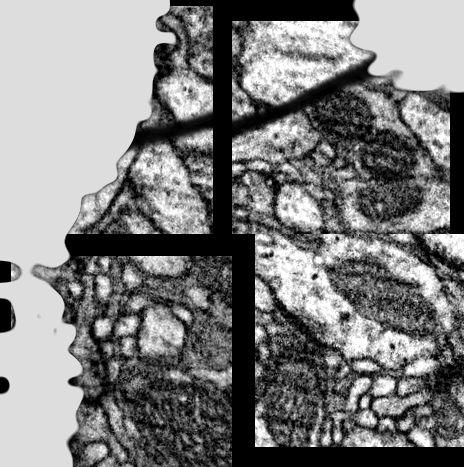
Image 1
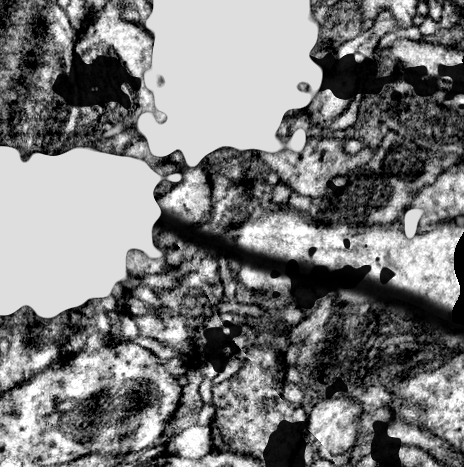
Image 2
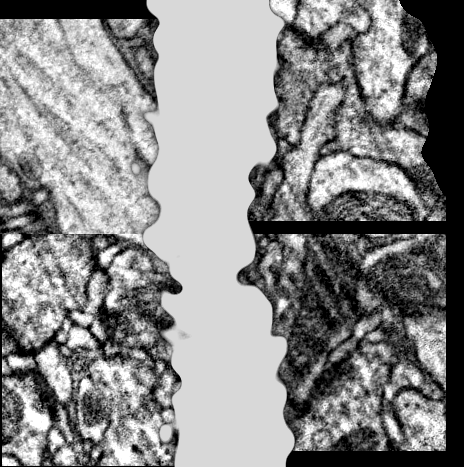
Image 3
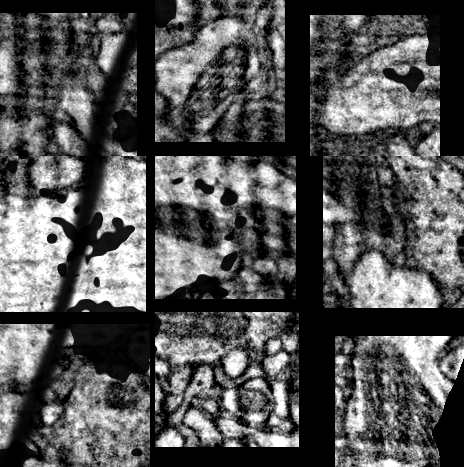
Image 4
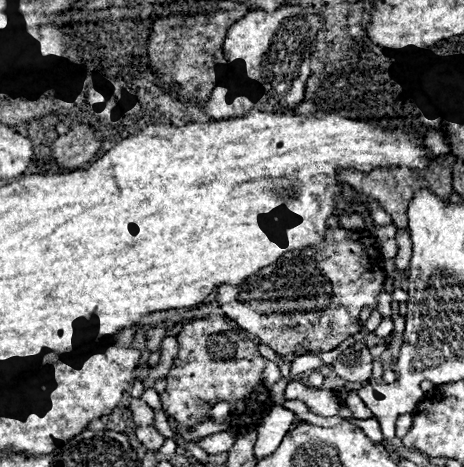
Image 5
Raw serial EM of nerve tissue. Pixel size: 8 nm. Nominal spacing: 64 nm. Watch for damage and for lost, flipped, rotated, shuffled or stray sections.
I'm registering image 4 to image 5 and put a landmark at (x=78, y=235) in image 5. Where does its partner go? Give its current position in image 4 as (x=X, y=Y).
(x=32, y=263)

